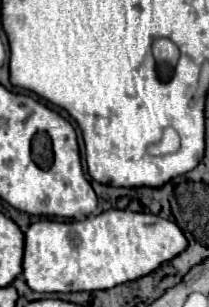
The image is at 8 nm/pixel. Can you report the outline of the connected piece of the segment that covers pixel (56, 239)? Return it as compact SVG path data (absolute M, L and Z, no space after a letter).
M108 209L82 221L36 221L24 233L22 275L32 291L98 291L156 271L186 247L180 227L168 219L128 209Z

